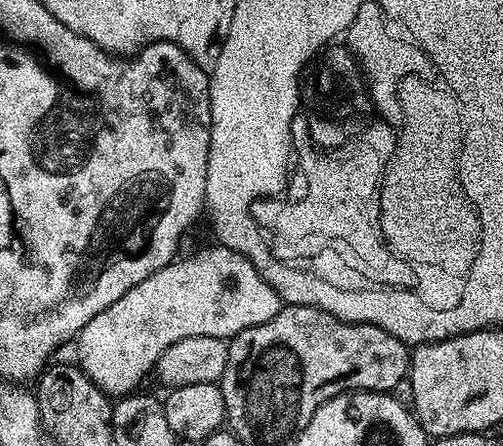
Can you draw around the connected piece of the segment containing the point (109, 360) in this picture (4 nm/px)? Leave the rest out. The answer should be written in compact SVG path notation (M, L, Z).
M215 246L208 247L189 259L177 258L162 269L158 269L158 273L150 273L146 281L122 293L122 297L118 297L114 305L102 309L102 313L98 313L80 330L80 334L74 340L76 355L80 358L78 366L86 373L86 377L90 377L90 381L94 381L94 385L104 390L105 395L123 397L135 392L139 388L136 386L147 375L153 374L158 357L162 357L162 353L170 349L174 341L199 335L209 335L228 341L233 335L242 333L242 329L262 325L279 313L282 306L281 292L264 279L251 260L229 247Z

